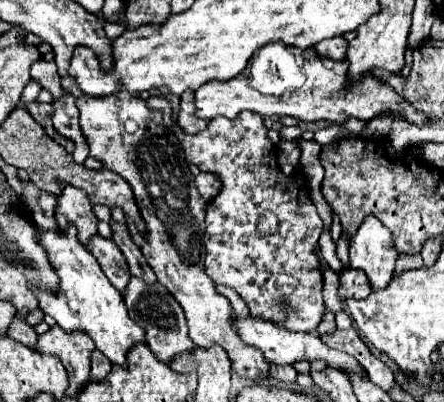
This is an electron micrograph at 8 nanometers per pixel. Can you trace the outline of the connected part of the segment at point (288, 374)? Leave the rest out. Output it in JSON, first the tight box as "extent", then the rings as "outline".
{"extent":[269,363,297,383],"outline":[[[269,363],[269,367],[271,367],[271,371],[269,371],[269,375],[273,377],[273,379],[277,379],[277,381],[281,381],[281,383],[295,383],[295,377],[297,377],[297,371],[291,367],[291,365],[273,365],[273,363]]]}

